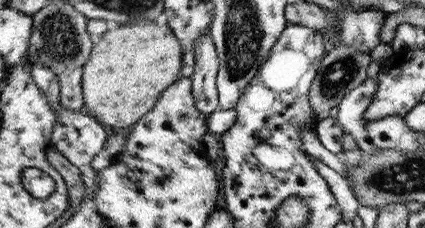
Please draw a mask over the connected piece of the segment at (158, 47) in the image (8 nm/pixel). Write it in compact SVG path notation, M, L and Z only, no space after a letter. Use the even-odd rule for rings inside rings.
M135 20L99 35L83 69L84 109L110 131L128 132L182 77L182 43L165 22Z

